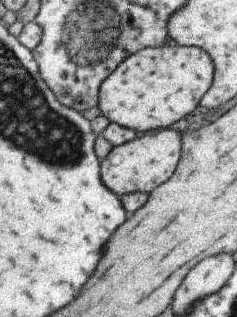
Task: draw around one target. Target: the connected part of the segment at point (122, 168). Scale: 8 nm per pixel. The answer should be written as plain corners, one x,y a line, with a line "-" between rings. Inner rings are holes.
174,129
142,134
141,137
120,146
114,146
110,153
101,161
101,177
106,186
116,195
126,193
150,193
158,185
166,183
182,155
182,137

